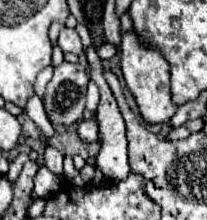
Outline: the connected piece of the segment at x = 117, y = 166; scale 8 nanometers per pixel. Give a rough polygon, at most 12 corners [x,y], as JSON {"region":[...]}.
{"region":[[96,47],[86,56],[100,101],[95,112],[105,178],[129,176],[125,122]]}

